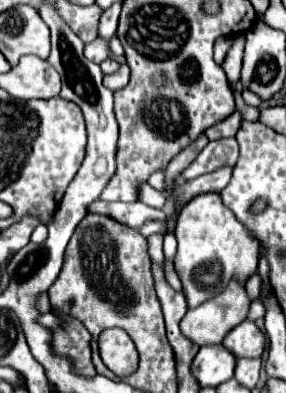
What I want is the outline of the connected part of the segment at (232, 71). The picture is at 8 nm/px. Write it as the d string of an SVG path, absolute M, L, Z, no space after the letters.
M237 35L233 37L233 45L223 61L223 69L227 73L229 83L237 83L239 73L241 73L241 57L243 57L243 49L245 49L245 35Z

